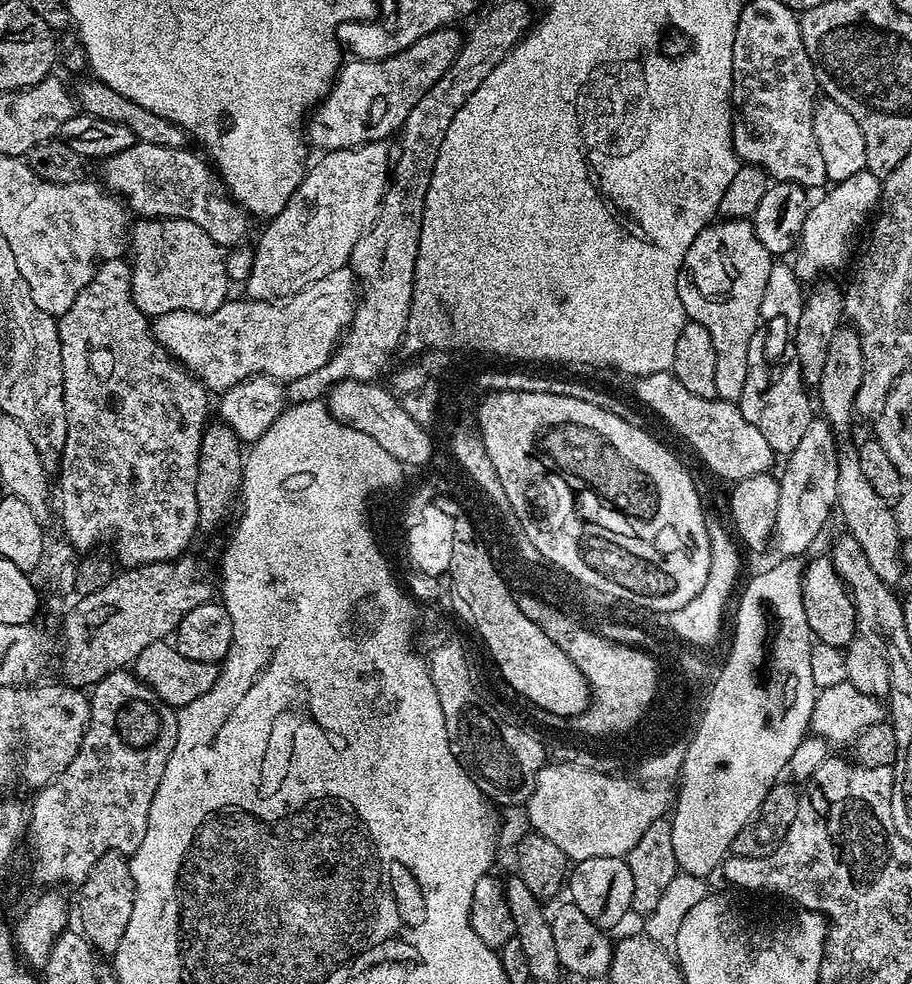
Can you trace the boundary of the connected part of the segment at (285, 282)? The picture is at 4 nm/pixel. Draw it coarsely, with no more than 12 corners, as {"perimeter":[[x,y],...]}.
{"perimeter":[[382,140],[323,153],[252,252],[253,300],[348,264],[390,179]]}

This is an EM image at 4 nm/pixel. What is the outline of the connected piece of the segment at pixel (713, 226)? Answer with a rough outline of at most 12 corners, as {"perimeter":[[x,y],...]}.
{"perimeter":[[717,219],[678,274],[710,330],[719,399],[739,401],[772,253],[751,219]]}

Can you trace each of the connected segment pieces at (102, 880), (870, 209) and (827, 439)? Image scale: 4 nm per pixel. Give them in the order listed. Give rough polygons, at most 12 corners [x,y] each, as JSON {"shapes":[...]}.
{"shapes":[[[108,852],[79,885],[80,924],[115,957],[134,914],[129,857]],[[881,177],[835,181],[809,207],[794,259],[801,282],[847,262],[877,211]],[[814,418],[779,473],[771,547],[805,555],[836,508],[836,440]]]}

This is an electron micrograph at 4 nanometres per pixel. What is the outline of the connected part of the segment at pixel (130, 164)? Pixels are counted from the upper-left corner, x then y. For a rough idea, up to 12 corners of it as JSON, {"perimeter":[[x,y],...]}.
{"perimeter":[[131,144],[103,187],[231,250],[249,213],[187,147]]}

